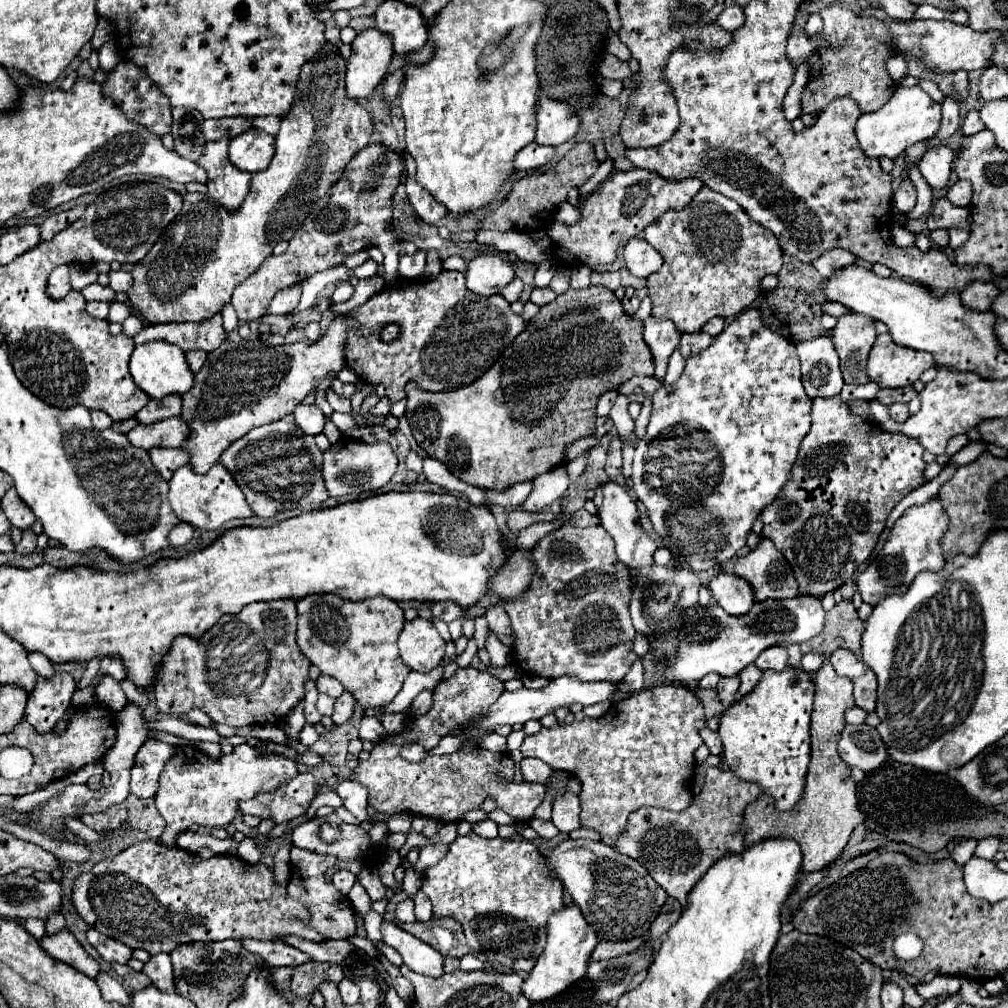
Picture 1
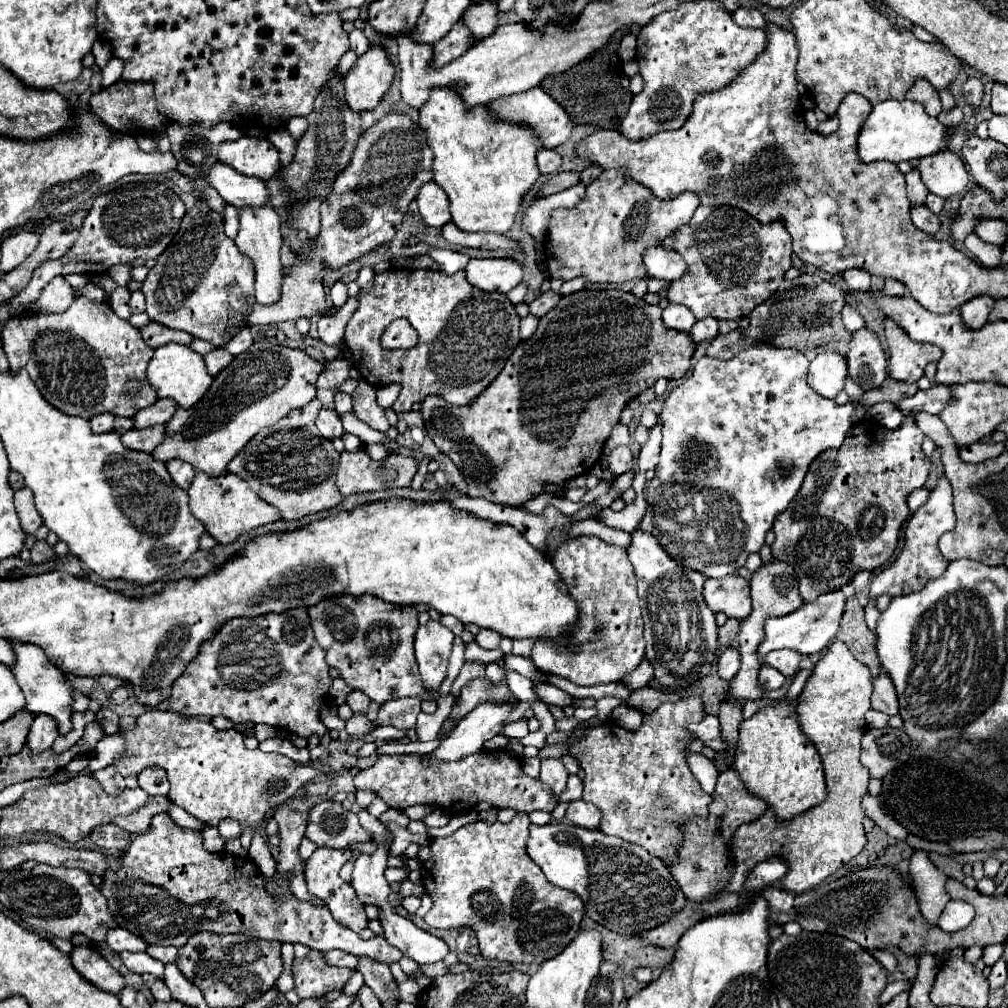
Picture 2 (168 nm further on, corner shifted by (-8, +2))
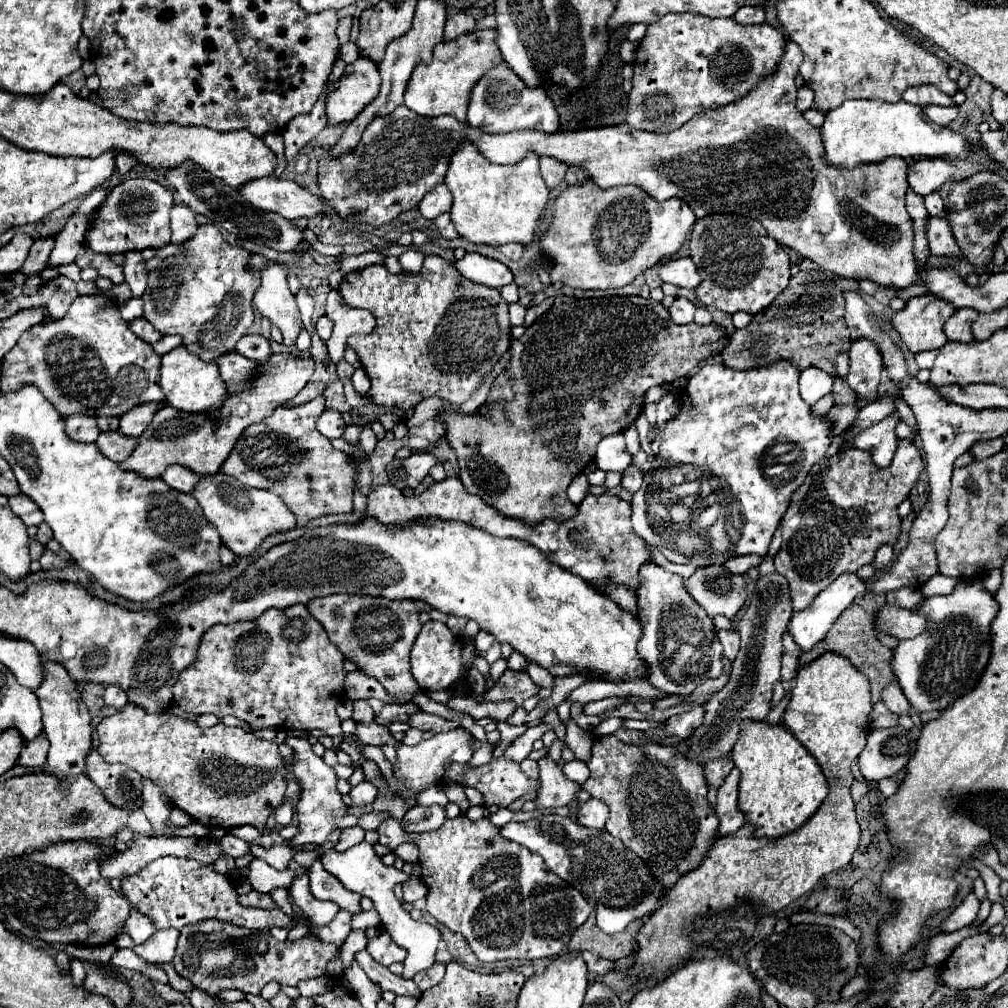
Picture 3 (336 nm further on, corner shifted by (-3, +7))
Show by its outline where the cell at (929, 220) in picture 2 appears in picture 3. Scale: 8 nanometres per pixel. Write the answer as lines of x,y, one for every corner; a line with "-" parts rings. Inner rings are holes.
929,217
927,237
929,237
929,249
931,249
931,255
963,259
961,249
957,247
957,243
955,243
955,239
953,239
953,233
951,233
951,227
949,227
947,219

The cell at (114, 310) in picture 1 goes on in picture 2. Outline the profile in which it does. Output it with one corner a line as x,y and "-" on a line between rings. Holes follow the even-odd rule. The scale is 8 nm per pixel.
142,291
132,292
130,296
130,310
132,310
132,314
145,311
145,296

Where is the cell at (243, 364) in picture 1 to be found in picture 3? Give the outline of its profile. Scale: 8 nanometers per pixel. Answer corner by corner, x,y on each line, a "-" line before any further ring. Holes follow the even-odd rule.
273,355
267,365
259,365
259,371
263,375
255,379
253,391
227,397
217,431
213,431
213,423
209,423
205,415
187,415
165,405
161,411
157,411
145,433
139,437
139,443
129,455
129,459
119,463
119,467
123,471
135,471
151,479
161,477
169,465
183,465
197,475
217,473
245,427
257,423
259,419
269,417
277,407
291,401
311,381
311,375
315,371
315,361
297,359
293,355

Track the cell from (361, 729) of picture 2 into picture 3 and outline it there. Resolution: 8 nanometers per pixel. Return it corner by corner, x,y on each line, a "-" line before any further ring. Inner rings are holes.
357,723
357,733
355,733
355,737
357,737
363,745
375,745
375,747
389,745
389,743
393,743
393,747
399,745
399,743
395,741
395,737
389,733
389,727
387,727
387,725
379,725
379,723
371,723
371,725

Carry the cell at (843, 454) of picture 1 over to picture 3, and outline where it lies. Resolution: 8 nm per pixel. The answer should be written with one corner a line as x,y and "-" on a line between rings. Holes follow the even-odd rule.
899,439
895,459
887,469
879,469
871,461
871,455
861,449
849,449
843,457
833,455
813,465
803,485
791,497
791,505
781,521
783,547
775,555
775,569
789,583
793,611
801,611
809,607
817,591
823,591
833,579
837,579
837,575
861,569
863,565
873,561
881,545
885,543
893,545
897,541
901,531
897,505
909,497
909,491
917,483
921,469
923,469
921,453
907,439

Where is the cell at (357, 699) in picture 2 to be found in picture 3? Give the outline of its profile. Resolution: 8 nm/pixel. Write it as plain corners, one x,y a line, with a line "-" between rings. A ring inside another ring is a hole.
355,701
355,709
353,709
353,719
357,723
373,723
375,721
375,715
373,715
373,709
367,701

